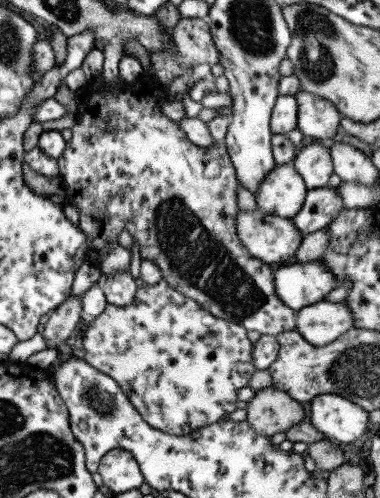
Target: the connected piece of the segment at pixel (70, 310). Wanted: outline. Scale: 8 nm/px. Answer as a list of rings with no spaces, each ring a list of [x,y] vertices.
[[[71,296],[63,301],[49,316],[42,333],[47,348],[64,351],[64,341],[71,336],[75,326],[81,321],[81,296]]]

